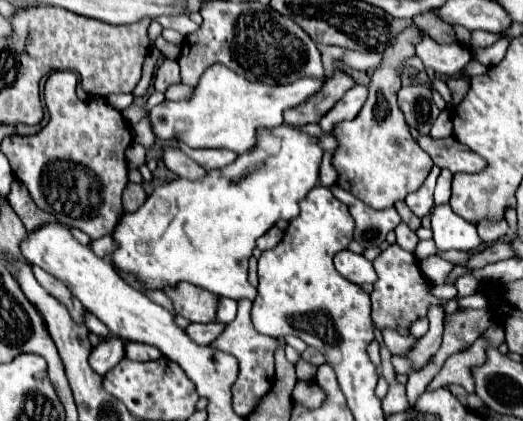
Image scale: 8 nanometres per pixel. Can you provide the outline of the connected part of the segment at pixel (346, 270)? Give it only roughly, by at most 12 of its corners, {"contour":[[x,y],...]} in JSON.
{"contour":[[349,250],[335,254],[337,272],[353,284],[375,282],[373,264]]}

